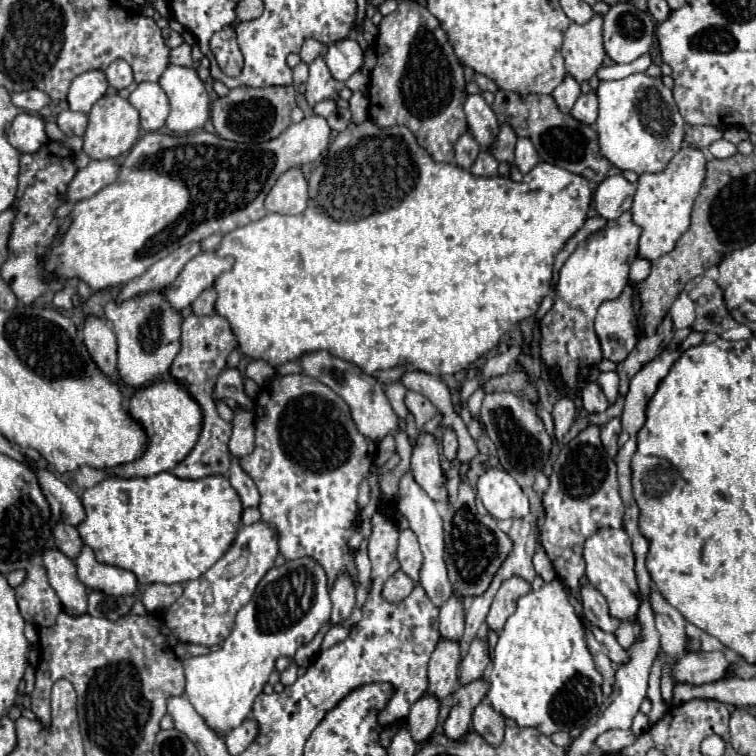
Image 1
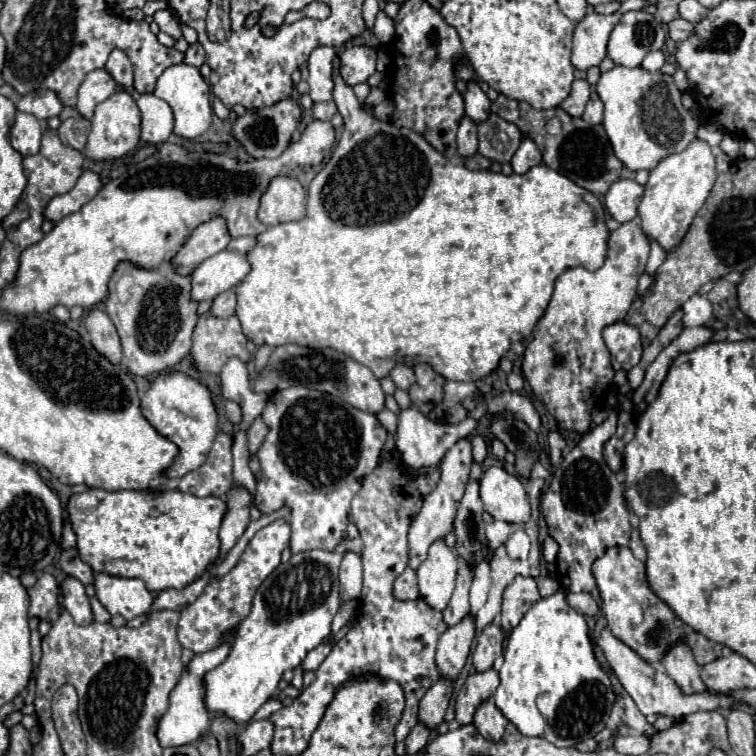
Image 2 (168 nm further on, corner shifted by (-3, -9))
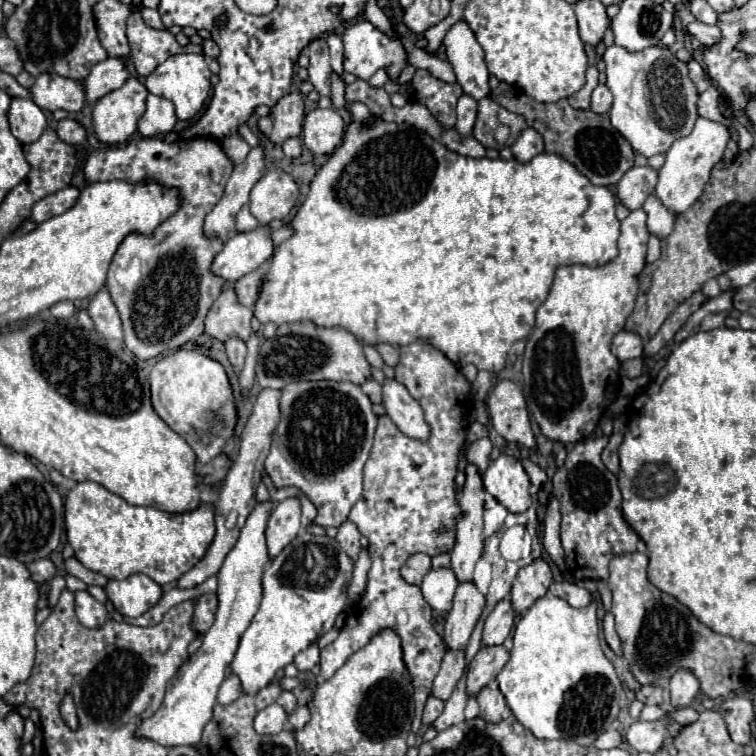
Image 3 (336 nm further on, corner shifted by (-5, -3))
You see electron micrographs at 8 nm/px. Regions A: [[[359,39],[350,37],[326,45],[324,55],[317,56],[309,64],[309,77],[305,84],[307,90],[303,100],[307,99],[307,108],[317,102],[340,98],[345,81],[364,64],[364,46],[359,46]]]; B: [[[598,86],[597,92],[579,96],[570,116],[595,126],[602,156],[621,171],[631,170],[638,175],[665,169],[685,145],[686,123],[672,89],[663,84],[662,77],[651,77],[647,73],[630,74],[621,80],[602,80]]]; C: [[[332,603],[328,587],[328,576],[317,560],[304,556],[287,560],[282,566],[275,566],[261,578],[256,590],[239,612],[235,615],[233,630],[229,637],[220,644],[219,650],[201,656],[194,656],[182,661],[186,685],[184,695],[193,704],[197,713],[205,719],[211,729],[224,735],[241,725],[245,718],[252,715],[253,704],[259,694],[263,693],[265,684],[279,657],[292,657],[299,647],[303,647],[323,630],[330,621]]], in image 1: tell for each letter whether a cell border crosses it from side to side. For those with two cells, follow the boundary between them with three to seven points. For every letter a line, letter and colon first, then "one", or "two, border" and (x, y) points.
A: two, border (324, 55), (323, 58), (330, 73), (343, 83)
B: two, border (596, 92), (597, 116), (593, 123), (594, 125)
C: one

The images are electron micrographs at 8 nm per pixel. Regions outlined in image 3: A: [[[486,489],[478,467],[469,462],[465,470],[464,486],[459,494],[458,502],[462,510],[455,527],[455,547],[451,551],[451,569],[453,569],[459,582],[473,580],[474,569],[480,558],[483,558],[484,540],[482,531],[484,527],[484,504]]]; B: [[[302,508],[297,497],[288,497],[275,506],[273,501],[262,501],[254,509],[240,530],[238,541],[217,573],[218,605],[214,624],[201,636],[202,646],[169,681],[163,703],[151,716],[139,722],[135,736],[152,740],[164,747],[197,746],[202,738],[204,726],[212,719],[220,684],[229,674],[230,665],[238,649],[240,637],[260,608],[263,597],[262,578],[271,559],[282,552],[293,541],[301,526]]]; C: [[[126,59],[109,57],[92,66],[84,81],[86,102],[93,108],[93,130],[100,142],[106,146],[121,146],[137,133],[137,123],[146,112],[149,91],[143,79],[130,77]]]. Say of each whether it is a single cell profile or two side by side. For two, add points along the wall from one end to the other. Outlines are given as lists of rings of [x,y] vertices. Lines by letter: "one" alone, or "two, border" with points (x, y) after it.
A: one
B: two, border (275, 506), (269, 514), (264, 531), (270, 559)
C: two, border (130, 77), (118, 88), (101, 96), (92, 105)

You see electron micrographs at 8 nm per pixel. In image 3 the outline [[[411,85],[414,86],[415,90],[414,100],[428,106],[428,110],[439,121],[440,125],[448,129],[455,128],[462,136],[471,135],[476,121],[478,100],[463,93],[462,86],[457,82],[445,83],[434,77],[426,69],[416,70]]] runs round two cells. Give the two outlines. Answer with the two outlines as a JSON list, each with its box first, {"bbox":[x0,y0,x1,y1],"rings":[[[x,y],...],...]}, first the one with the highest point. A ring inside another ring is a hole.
[{"bbox":[411,69,463,129],"rings":[[[426,69],[416,70],[411,85],[415,90],[414,100],[428,106],[440,125],[448,129],[455,128],[456,107],[458,98],[463,93],[462,86],[457,82],[445,83]]]},{"bbox":[455,93,478,136],"rings":[[[462,93],[457,101],[456,115],[457,120],[455,129],[462,136],[471,135],[474,130],[474,122],[476,121],[478,100],[466,93]]]}]

